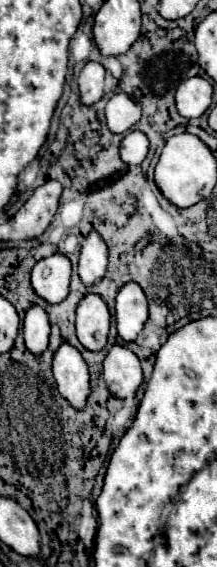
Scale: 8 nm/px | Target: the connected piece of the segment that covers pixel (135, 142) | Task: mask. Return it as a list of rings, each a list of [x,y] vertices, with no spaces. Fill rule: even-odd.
[[[131,131],[121,141],[121,159],[127,165],[139,165],[149,151],[149,139],[141,131]]]

